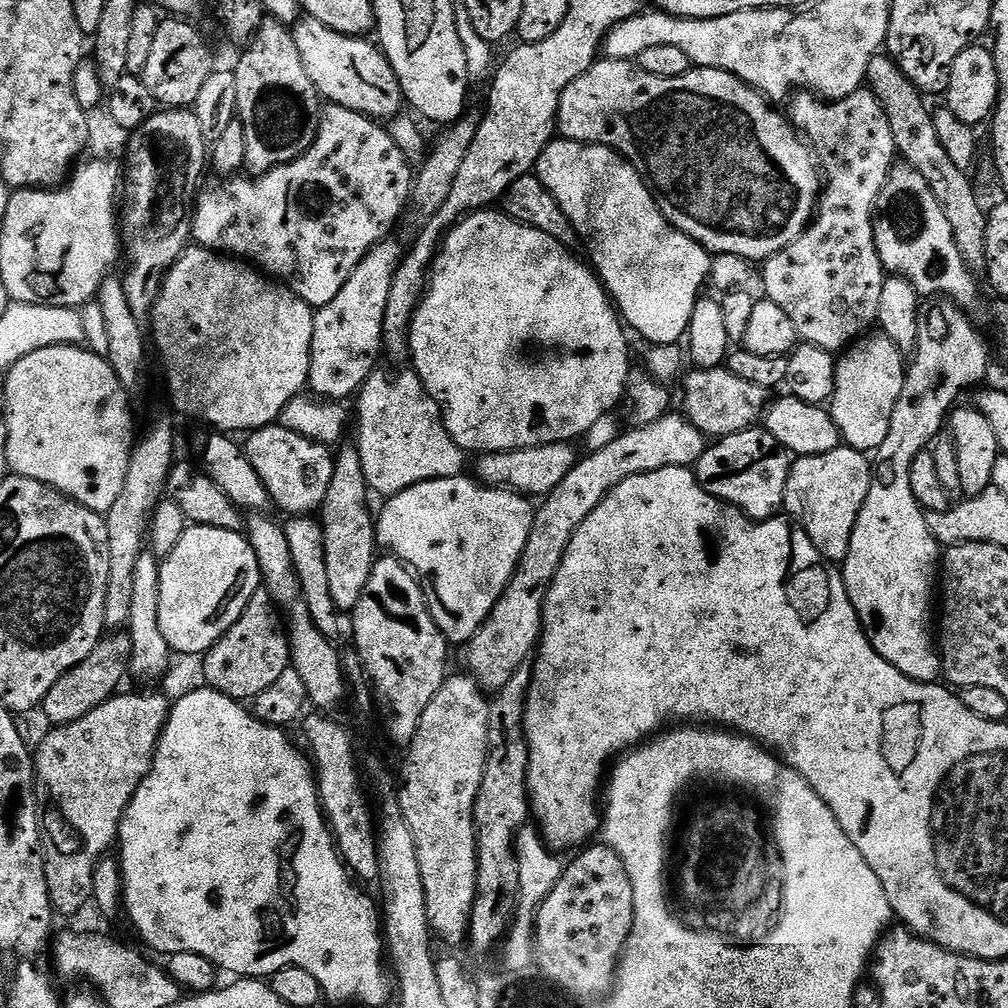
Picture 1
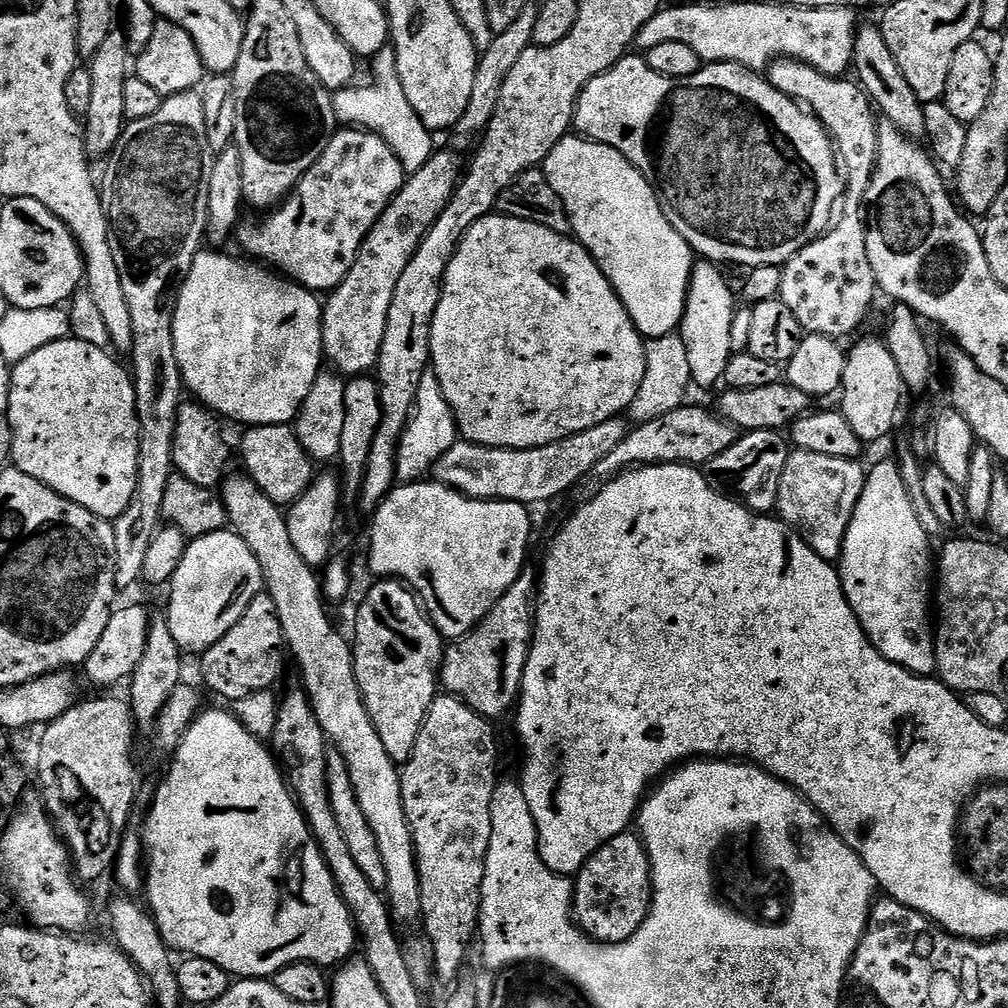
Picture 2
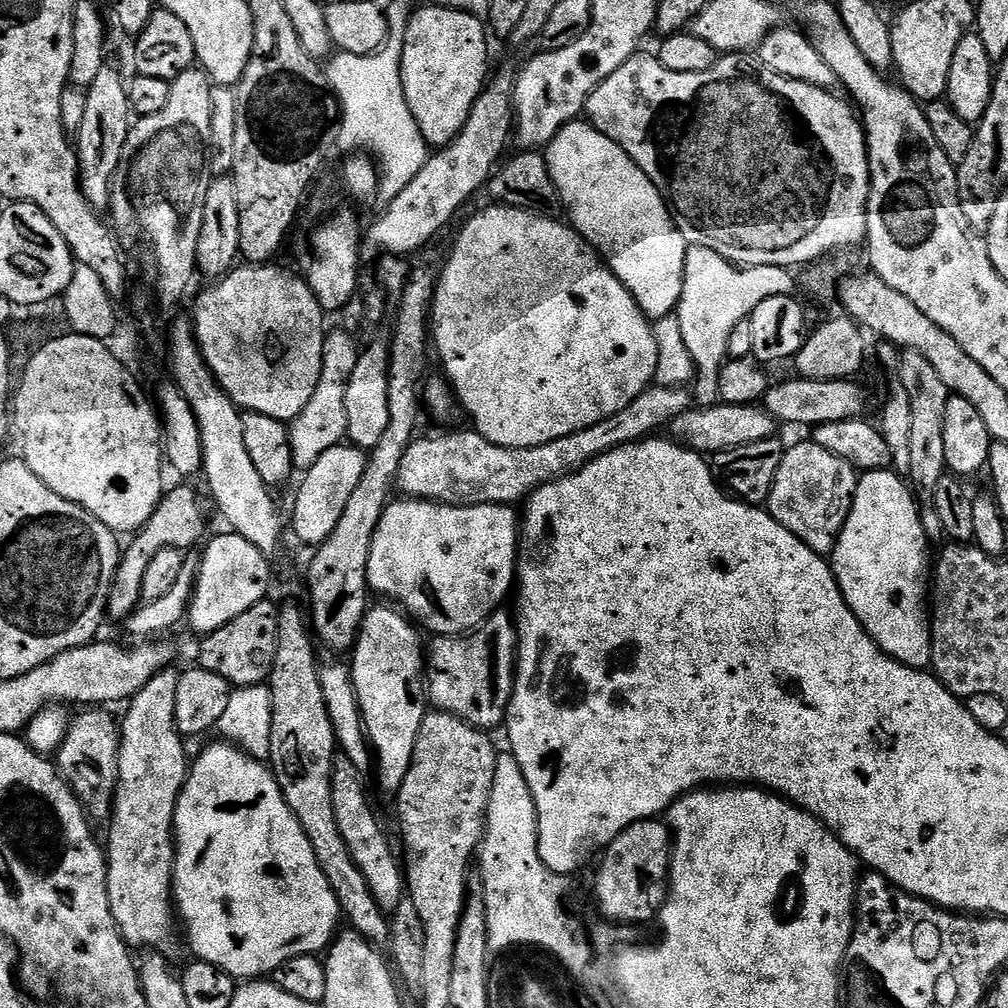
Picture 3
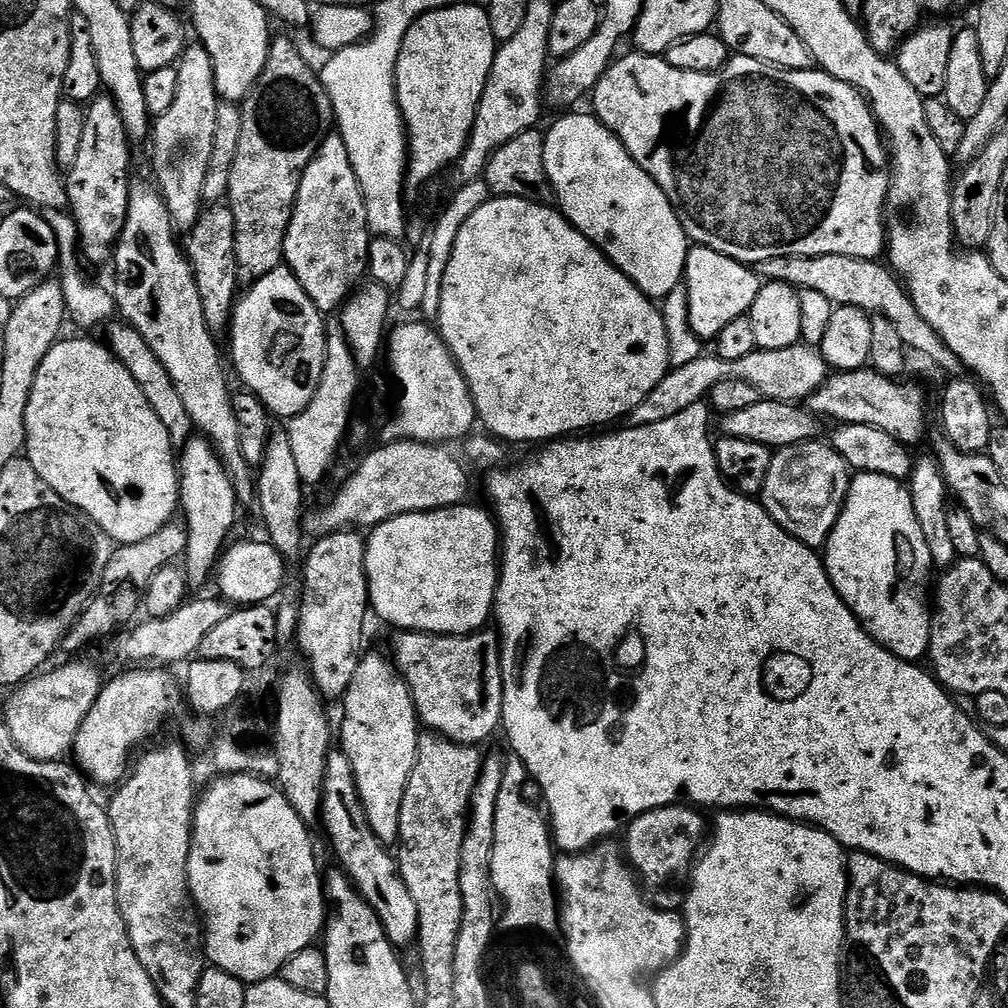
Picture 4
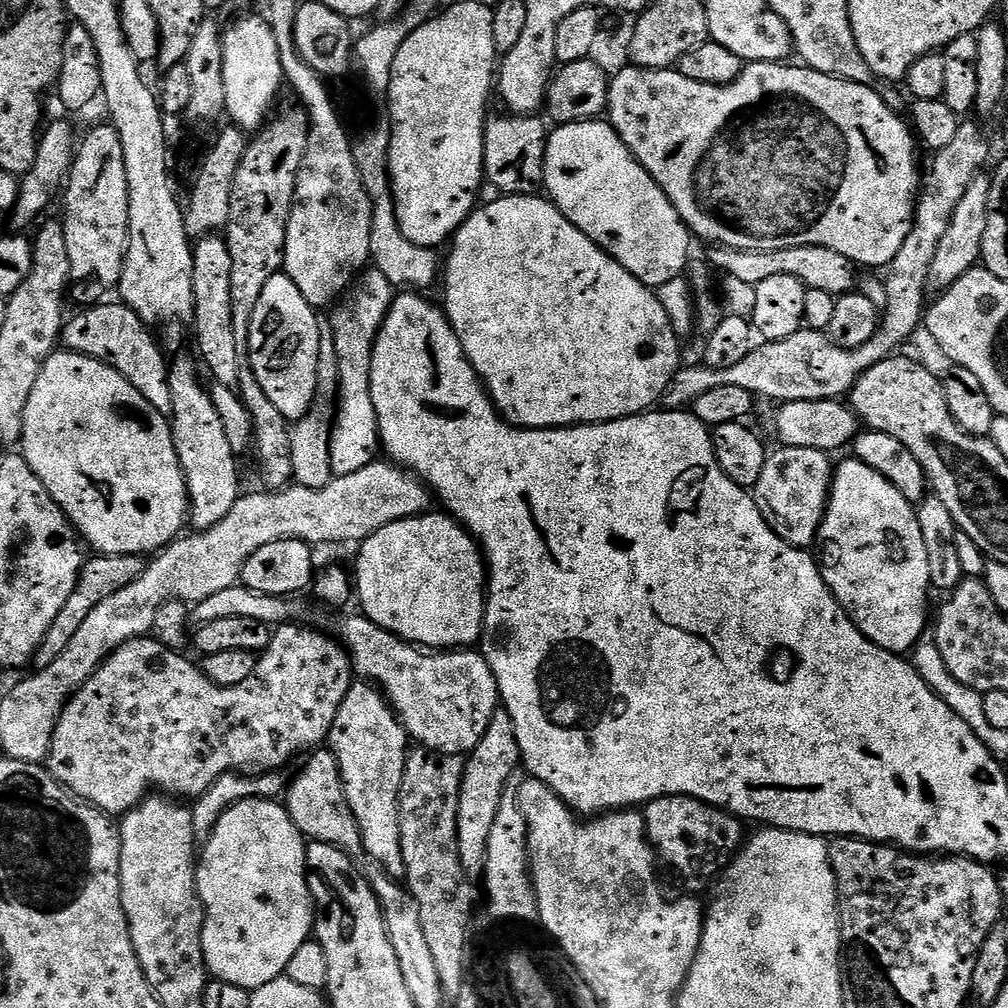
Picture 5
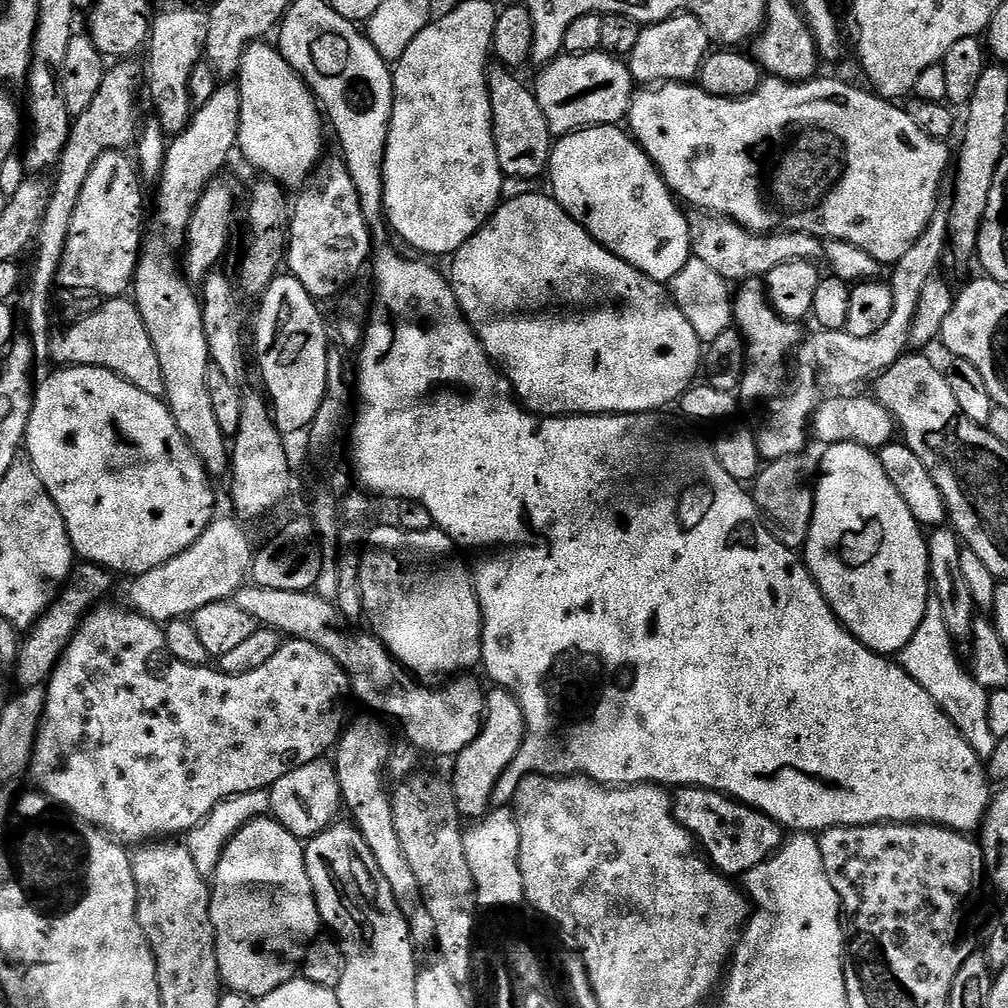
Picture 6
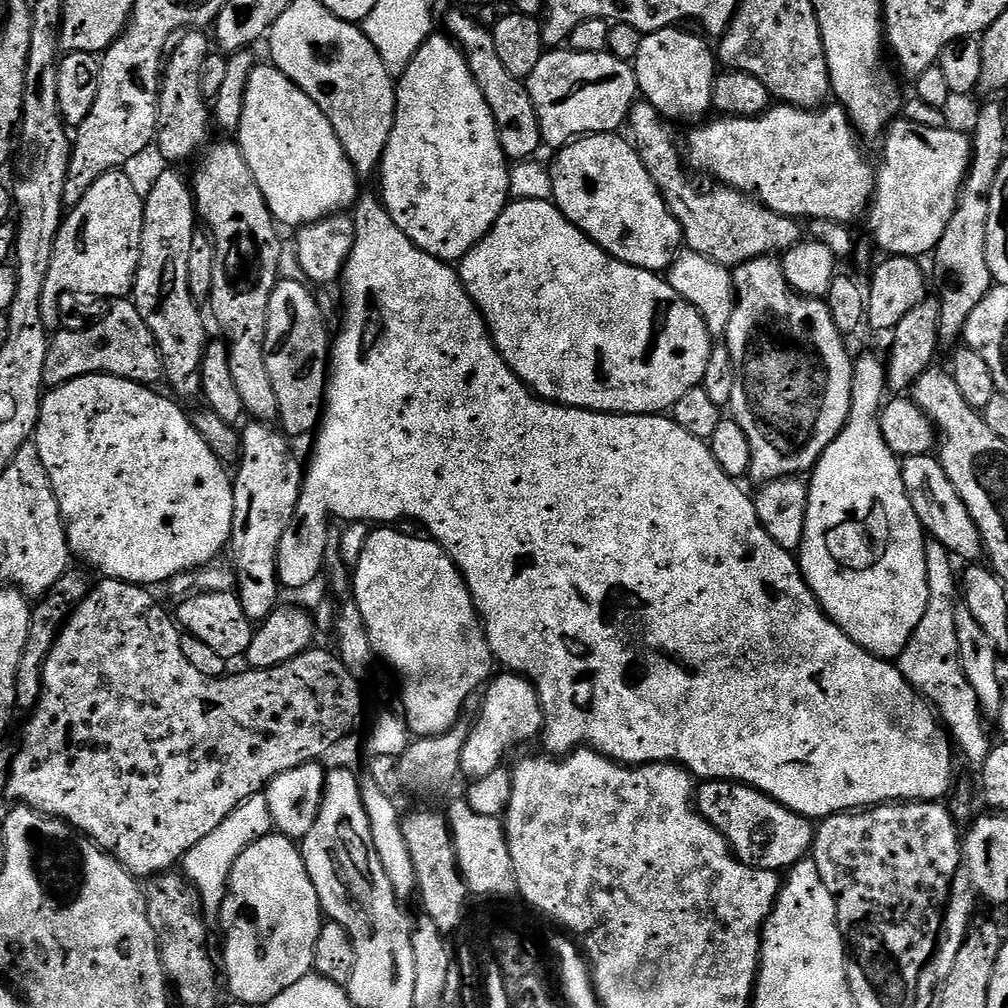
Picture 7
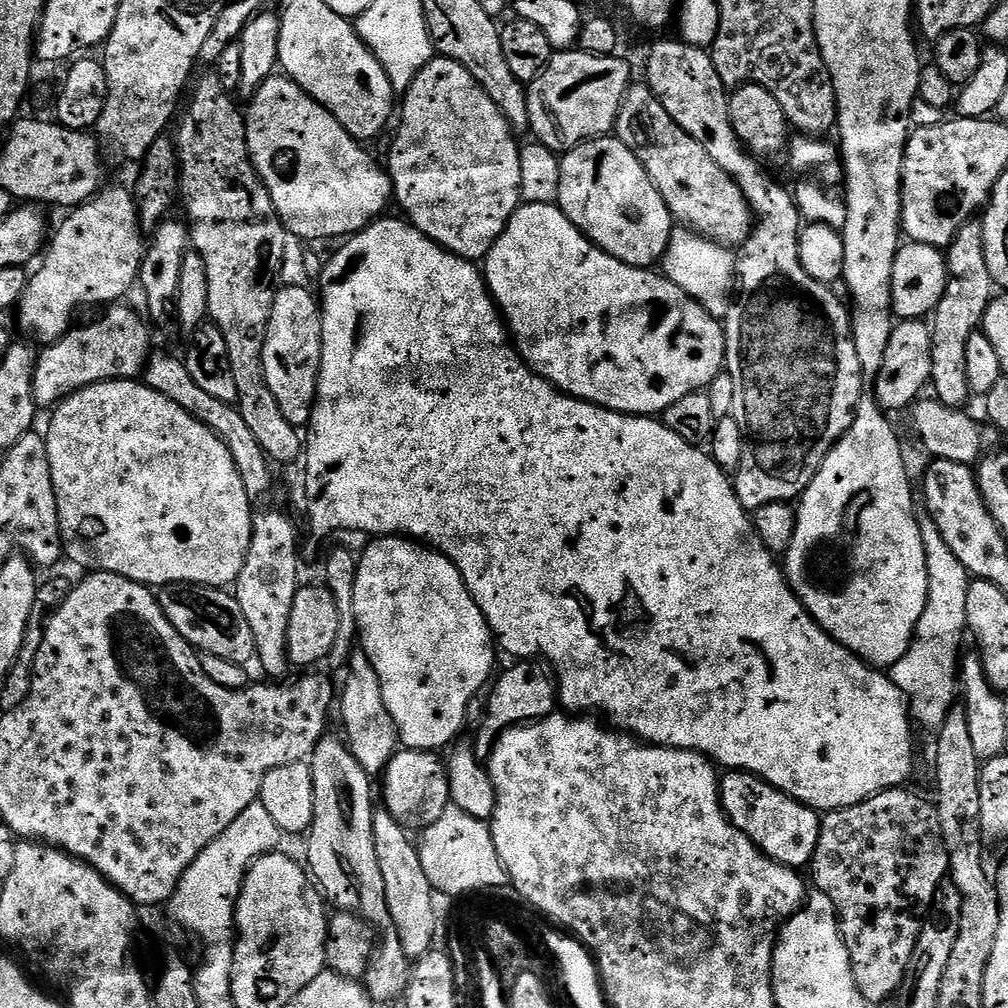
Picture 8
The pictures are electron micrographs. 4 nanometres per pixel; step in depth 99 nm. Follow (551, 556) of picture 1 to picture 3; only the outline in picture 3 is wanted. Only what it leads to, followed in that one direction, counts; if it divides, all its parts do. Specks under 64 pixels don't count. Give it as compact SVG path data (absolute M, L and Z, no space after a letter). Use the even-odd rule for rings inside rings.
M716 403L709 408L689 407L687 412L674 418L670 425L671 439L677 444L689 448L692 452L715 454L734 450L738 446L750 446L750 442L762 442L773 439L777 435L778 425L770 413L763 407L747 404L746 406L730 406ZM497 610L480 625L479 628L459 636L436 636L432 645L426 648L426 663L424 665L424 678L426 681L426 696L433 709L449 712L458 718L462 718L466 723L474 725L476 728L493 730L505 723L508 704L512 701L512 683L516 680L516 621L511 611Z

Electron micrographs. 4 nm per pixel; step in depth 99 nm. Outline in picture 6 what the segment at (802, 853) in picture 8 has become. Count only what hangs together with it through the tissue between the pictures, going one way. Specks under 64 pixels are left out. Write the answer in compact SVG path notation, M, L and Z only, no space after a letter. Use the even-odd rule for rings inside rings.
M680 786L671 793L671 798L676 821L692 835L708 863L729 878L743 877L754 866L769 860L786 839L785 829L774 818L721 792Z

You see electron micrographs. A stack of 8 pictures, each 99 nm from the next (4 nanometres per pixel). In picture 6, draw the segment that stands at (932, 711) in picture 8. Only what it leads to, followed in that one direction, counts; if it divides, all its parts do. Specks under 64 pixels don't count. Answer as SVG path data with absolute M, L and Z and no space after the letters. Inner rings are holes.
M929 595L926 602L926 614L922 622L918 622L918 630L914 630L914 638L906 642L906 646L898 653L898 663L941 710L954 722L954 726L966 738L970 750L978 754L978 758L985 762L991 761L992 755L996 752L998 741L994 738L994 733L990 731L988 701L989 689L978 686L978 682L973 678L971 671L962 661L956 657L957 645L952 639L950 630L946 630L946 621L942 618L942 602L938 598Z

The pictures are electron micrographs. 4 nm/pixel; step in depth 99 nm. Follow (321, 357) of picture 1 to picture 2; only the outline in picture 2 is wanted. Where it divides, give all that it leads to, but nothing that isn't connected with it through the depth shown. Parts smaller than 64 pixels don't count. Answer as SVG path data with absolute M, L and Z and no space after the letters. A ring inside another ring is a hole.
M434 151L420 170L405 179L400 193L390 206L386 206L382 218L374 222L370 234L366 234L354 258L354 266L350 266L350 274L346 274L343 282L323 301L324 358L340 376L358 377L375 369L382 350L382 338L386 334L386 318L390 314L394 289L398 287L410 258L414 258L414 250L418 250L422 238L426 238L426 230L430 230L438 214L446 210L446 202L450 202L461 175L462 160L460 164L452 152Z

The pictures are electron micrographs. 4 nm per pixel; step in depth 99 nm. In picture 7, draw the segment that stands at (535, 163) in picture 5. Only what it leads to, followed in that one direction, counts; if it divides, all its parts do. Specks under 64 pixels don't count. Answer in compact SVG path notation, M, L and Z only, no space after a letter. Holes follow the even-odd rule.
M464 10L459 11L452 12L445 18L444 24L448 27L446 32L466 58L470 66L470 74L474 82L478 82L478 90L482 90L494 114L494 122L498 129L498 142L502 142L502 150L509 161L531 160L537 155L536 151L542 148L542 141L538 114L534 110L534 102L528 93L527 83L521 77L510 74L510 70L506 70L506 66L502 63L502 58L498 58L498 49L494 46L491 27L483 28L472 17L475 15Z

